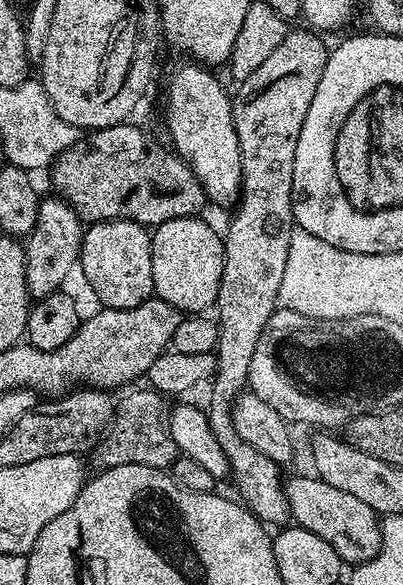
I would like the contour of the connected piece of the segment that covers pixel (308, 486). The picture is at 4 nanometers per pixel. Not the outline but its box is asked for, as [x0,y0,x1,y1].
[285,474,383,566]

